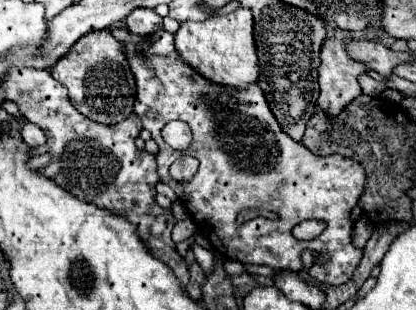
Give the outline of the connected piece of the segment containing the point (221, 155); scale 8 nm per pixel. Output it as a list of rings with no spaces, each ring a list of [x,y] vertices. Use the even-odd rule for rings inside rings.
[[[111,27],[111,35],[123,43],[129,67],[135,75],[137,83],[137,95],[135,95],[135,115],[141,119],[143,129],[147,129],[153,137],[153,141],[159,145],[157,153],[157,165],[159,165],[159,177],[165,185],[175,189],[177,197],[185,203],[185,209],[197,223],[197,229],[211,241],[211,245],[227,255],[231,261],[239,263],[253,263],[253,265],[267,265],[277,271],[301,271],[301,251],[311,249],[317,253],[317,257],[325,257],[325,261],[315,261],[311,265],[311,277],[317,281],[323,281],[327,285],[343,285],[351,279],[353,271],[357,269],[363,251],[355,249],[351,243],[351,211],[357,205],[363,187],[365,187],[365,171],[363,167],[347,157],[341,155],[329,155],[329,157],[317,157],[303,143],[293,141],[277,123],[275,115],[271,113],[265,95],[257,83],[251,83],[251,87],[245,87],[243,91],[235,91],[235,87],[219,87],[213,85],[209,79],[203,79],[203,75],[195,73],[193,67],[187,67],[183,59],[179,59],[173,43],[173,33],[161,29],[155,31],[155,35],[133,35],[125,27]],[[181,119],[185,121],[193,131],[193,141],[185,151],[173,151],[163,139],[161,129],[165,123]],[[181,155],[193,155],[201,163],[201,175],[195,175],[187,183],[177,183],[169,177],[169,165],[179,159]],[[245,209],[263,209],[273,211],[279,215],[277,221],[255,215],[253,219],[245,221],[241,227],[237,227],[237,217]],[[305,219],[317,219],[323,221],[327,227],[325,231],[311,239],[311,241],[299,241],[293,237],[293,227],[299,221]]]

